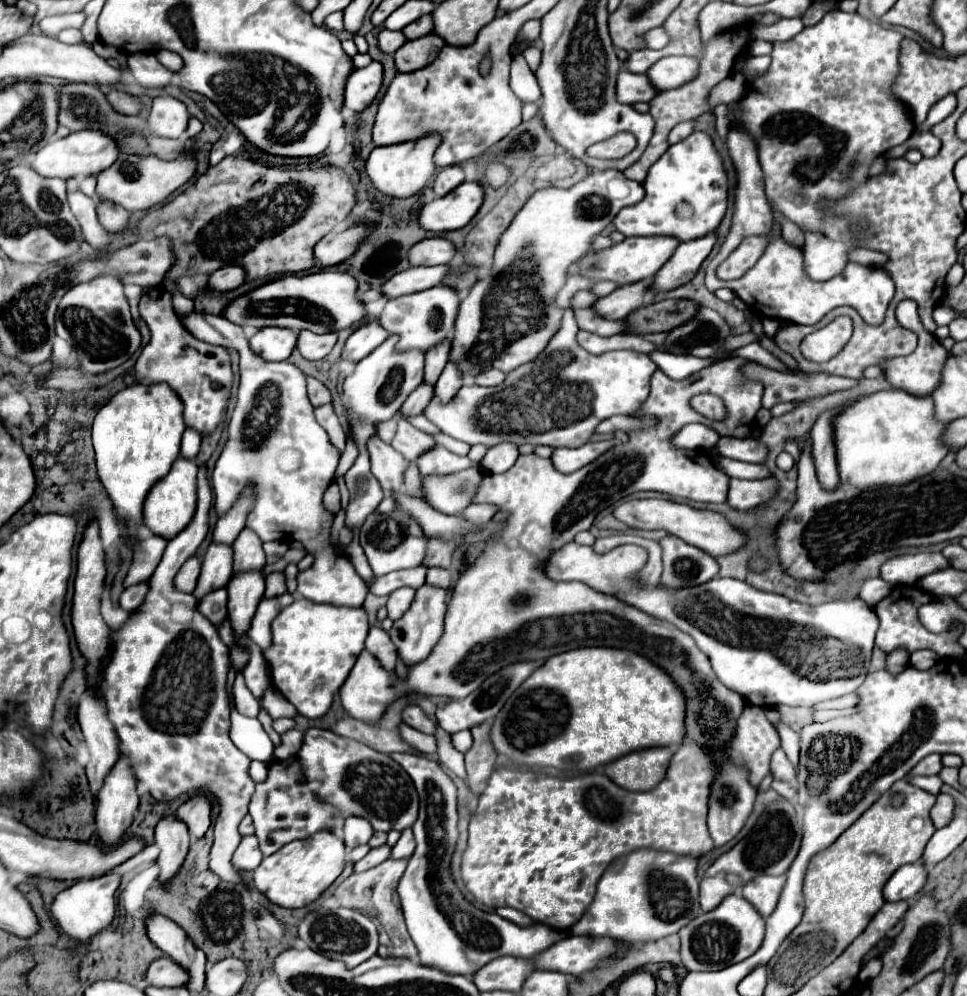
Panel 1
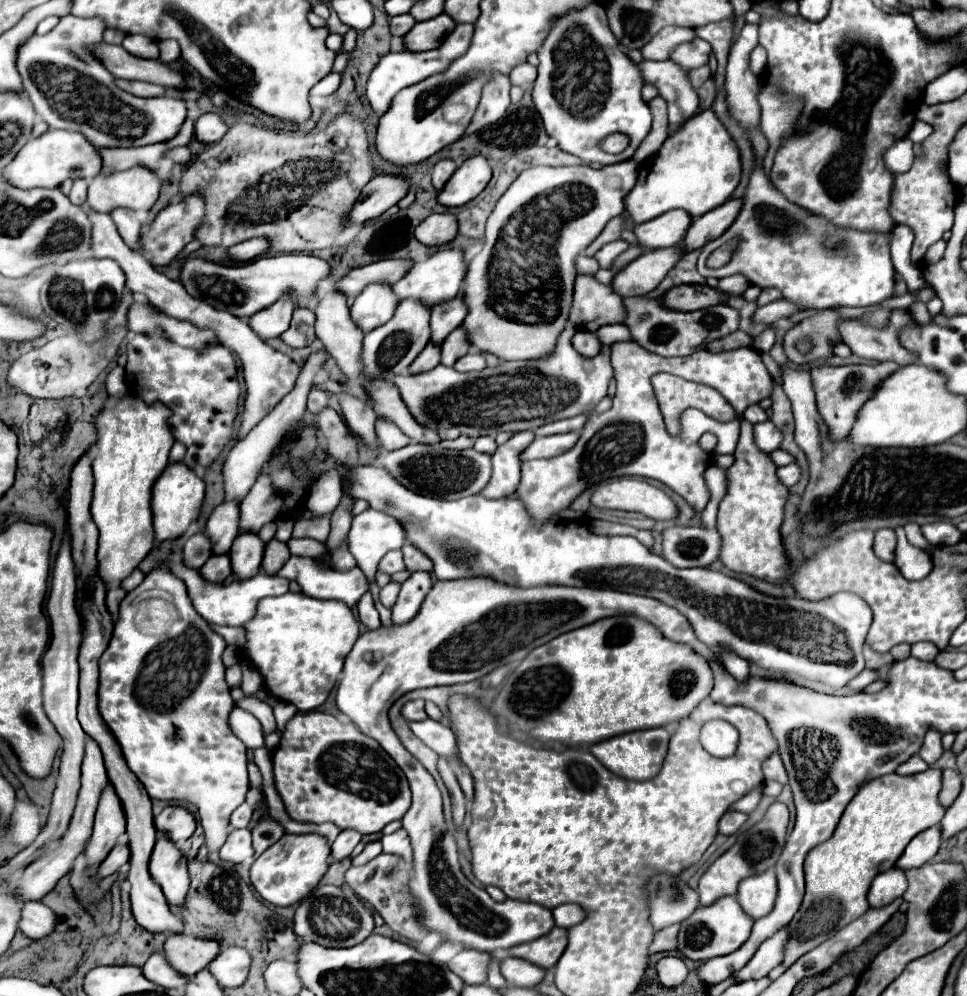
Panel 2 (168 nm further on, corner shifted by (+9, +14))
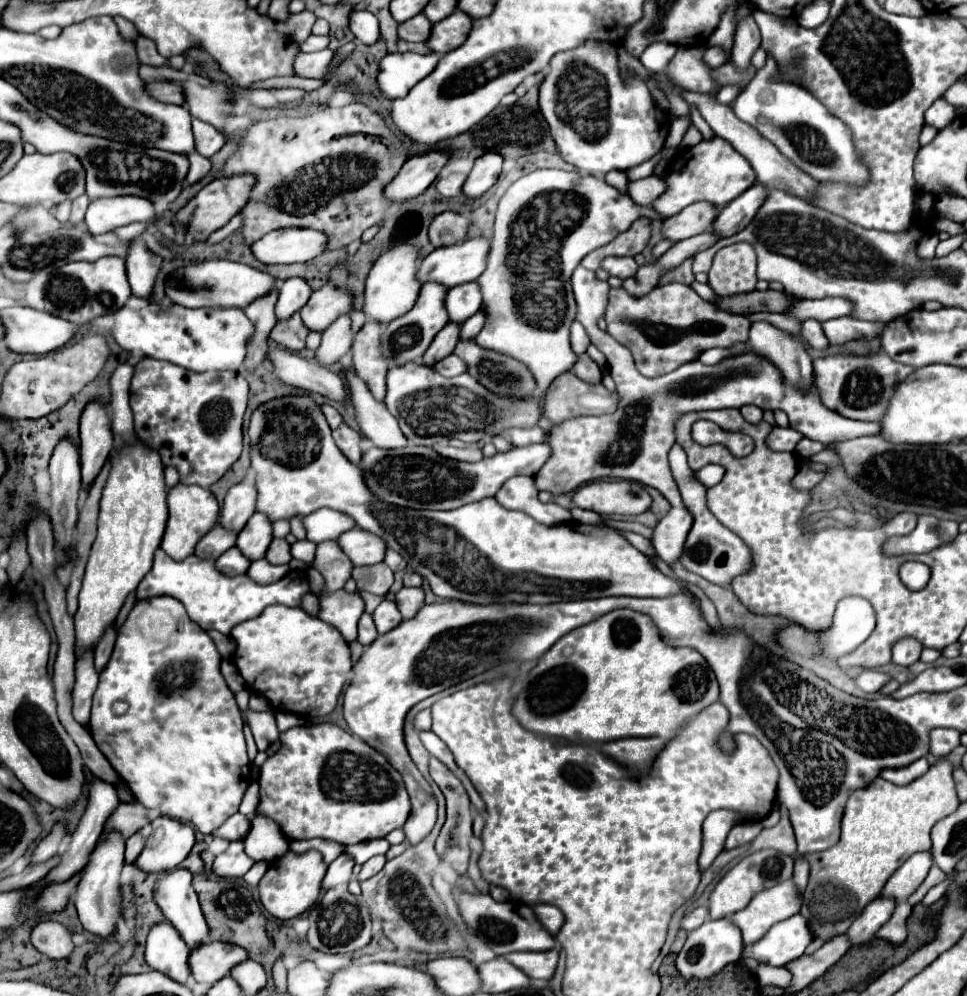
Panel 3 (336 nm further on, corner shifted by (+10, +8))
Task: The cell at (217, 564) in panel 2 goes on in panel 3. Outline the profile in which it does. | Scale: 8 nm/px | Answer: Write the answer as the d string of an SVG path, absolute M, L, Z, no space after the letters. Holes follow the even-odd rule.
M236 546L226 550L218 560L216 560L216 566L220 572L228 574L228 576L236 576L236 574L244 574L248 568L250 568L252 560L246 558Z

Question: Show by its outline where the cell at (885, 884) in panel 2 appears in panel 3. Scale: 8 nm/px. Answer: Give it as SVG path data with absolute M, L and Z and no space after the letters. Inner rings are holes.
M876 898L874 902L870 902L868 908L864 908L864 912L852 922L852 926L846 932L850 944L852 946L868 944L872 940L872 936L878 932L878 928L884 922L888 922L894 906L896 906L894 902L884 902L882 898Z

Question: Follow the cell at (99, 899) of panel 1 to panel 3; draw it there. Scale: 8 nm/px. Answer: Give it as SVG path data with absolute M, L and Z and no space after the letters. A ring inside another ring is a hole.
M148 828L136 832L132 838L126 840L126 864L132 864L136 860L136 854L140 854L140 850L144 850L146 838L148 838Z

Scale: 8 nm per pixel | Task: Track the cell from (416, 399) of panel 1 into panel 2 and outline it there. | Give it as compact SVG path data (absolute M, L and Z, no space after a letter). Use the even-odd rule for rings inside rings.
M427 344L425 350L415 358L415 362L409 366L409 374L421 374L421 372L429 372L439 364L439 352L441 348L435 344Z

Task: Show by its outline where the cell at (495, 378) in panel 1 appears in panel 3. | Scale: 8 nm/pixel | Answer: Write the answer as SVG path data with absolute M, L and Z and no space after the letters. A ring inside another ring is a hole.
M450 354L450 356L446 356L446 358L442 358L442 360L438 360L434 366L432 366L438 374L442 374L442 376L458 376L458 374L464 374L466 372L466 366L464 366L464 362L456 356L456 354Z

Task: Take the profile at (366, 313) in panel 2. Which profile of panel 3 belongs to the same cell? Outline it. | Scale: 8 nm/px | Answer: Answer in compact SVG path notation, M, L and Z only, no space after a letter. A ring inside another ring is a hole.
M398 244L390 250L386 250L372 266L368 280L366 280L366 290L362 296L362 310L368 318L388 324L400 314L412 310L412 306L418 300L420 294L420 280L416 278L420 266L420 250L412 244Z

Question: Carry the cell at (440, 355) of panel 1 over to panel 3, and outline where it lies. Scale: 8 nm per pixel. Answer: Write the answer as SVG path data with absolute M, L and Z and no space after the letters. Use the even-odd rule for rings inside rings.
M466 282L448 292L446 308L450 322L466 322L472 314L482 308L482 292L478 282Z

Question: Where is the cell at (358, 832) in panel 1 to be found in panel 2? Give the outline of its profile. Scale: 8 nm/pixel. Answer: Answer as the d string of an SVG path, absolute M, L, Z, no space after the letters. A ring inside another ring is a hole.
M353 828L341 830L339 836L335 838L335 842L331 844L331 860L347 858L351 854L351 850L359 844L359 840L361 840L361 832L357 832Z

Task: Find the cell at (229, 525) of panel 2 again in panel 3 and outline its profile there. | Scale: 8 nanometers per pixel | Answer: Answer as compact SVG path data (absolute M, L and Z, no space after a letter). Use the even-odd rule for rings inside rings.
M238 482L228 490L224 498L224 508L218 524L228 526L228 530L240 532L254 512L256 512L256 486Z

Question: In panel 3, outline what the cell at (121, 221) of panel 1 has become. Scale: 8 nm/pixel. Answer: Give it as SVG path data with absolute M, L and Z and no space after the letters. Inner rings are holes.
M140 238L140 246L132 246L132 254L126 256L126 272L132 286L132 294L136 298L148 300L152 296L154 280L160 272L160 266L162 258L150 252L144 240Z

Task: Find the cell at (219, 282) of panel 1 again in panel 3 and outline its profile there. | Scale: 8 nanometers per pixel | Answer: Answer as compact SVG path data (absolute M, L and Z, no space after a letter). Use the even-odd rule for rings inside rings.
M278 228L252 244L262 264L308 262L328 248L328 236L312 228Z

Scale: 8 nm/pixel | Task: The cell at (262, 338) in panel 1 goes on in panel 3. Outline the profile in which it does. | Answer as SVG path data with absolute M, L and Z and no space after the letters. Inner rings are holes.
M288 278L280 284L280 296L276 302L276 318L290 318L294 312L298 312L310 298L312 288L304 278Z

